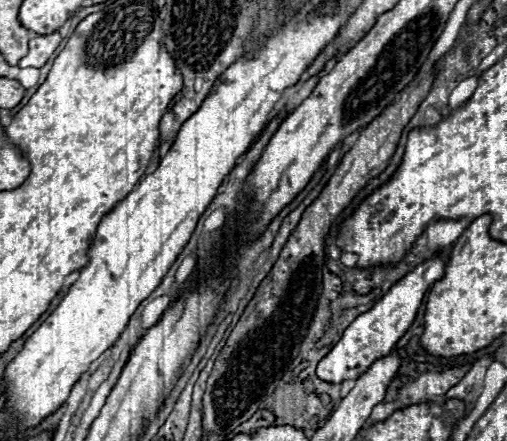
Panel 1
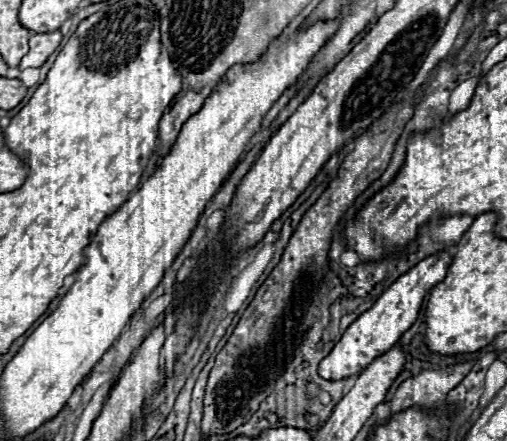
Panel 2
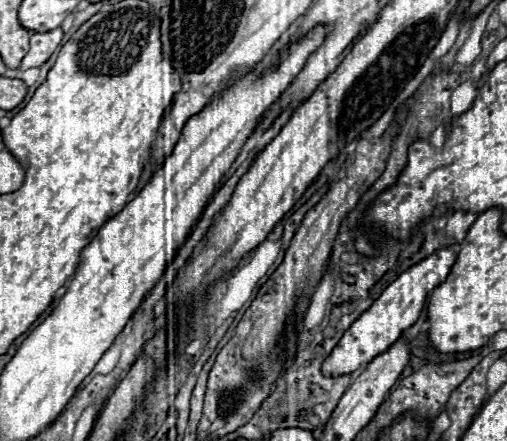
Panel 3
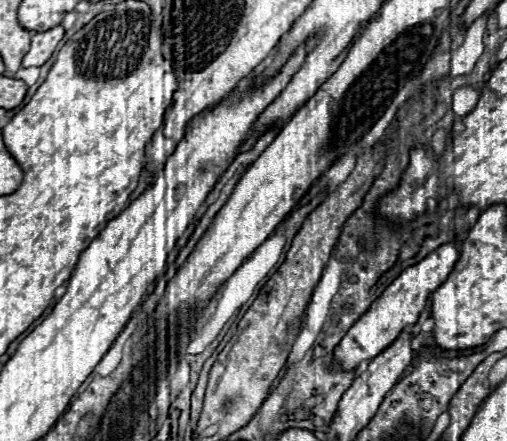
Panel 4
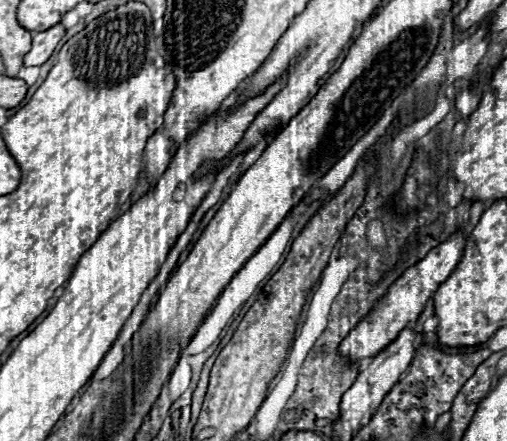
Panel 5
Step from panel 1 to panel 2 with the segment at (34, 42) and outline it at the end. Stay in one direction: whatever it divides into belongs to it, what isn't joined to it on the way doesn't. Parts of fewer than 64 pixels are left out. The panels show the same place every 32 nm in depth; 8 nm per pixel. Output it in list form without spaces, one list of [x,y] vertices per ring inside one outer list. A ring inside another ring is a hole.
[[[60,30],[46,32],[46,34],[34,34],[30,38],[30,52],[20,62],[20,70],[40,68],[48,60],[48,56],[60,46],[60,40],[62,40]]]

